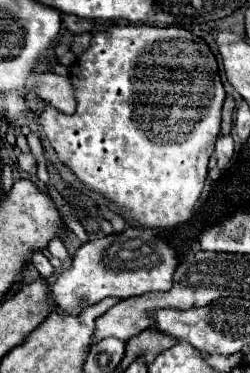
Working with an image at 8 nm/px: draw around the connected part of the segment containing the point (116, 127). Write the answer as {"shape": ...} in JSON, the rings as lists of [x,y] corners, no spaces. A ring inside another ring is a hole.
{"shape":[[[114,25],[92,37],[90,47],[70,67],[70,75],[78,101],[76,113],[64,115],[48,105],[40,115],[44,133],[60,161],[68,165],[86,187],[118,205],[122,213],[130,215],[130,219],[144,229],[174,229],[190,221],[204,189],[208,159],[220,135],[220,111],[226,97],[218,63],[208,45],[182,27]],[[144,93],[156,93],[156,97],[164,97],[168,105],[184,105],[184,109],[188,109],[188,137],[184,137],[184,141],[148,141],[148,137],[136,129],[132,109],[136,109],[136,97],[144,97]]]}

